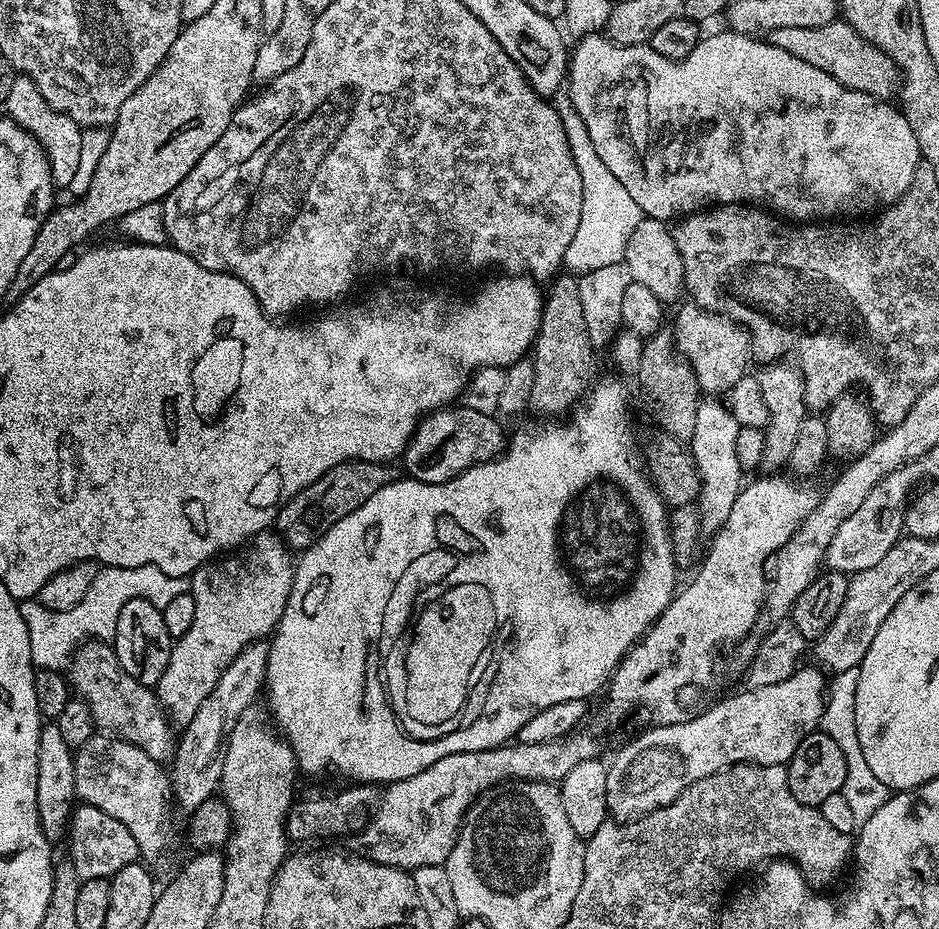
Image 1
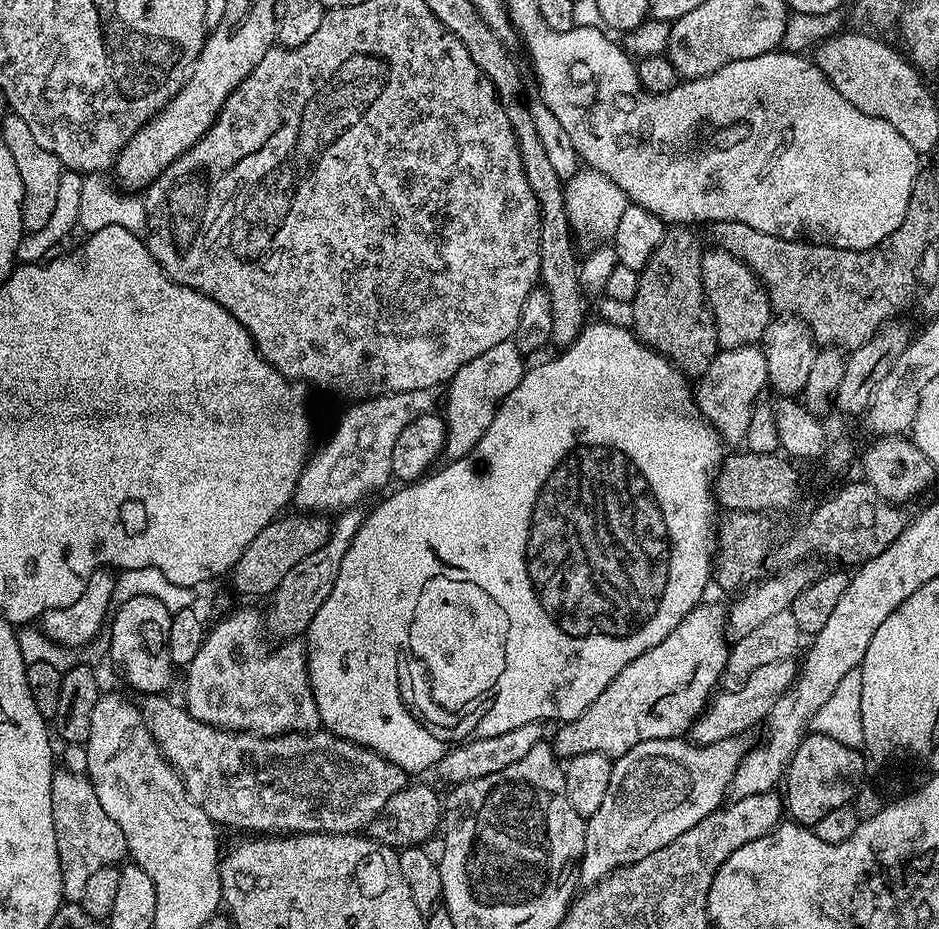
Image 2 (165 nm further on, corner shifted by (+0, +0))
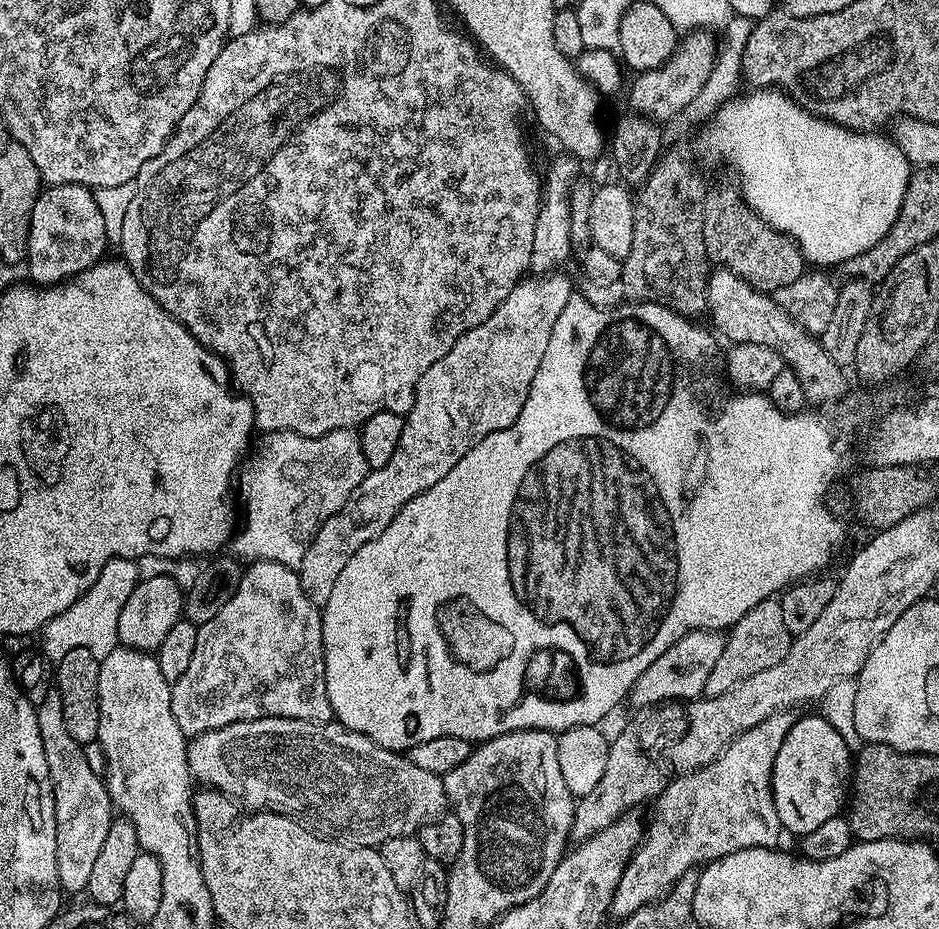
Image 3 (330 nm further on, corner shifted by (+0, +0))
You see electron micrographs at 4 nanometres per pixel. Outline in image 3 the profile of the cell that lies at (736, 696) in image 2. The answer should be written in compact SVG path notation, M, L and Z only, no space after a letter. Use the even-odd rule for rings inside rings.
M637 727L624 728L617 734L608 746L608 757L606 758L606 770L602 773L602 778L590 794L579 797L576 800L574 810L574 822L572 823L573 841L589 840L598 830L606 830L618 814L632 810L636 803L644 796L644 791L648 788L648 778L650 771L645 767L645 761L640 756L638 749L638 738L640 731Z

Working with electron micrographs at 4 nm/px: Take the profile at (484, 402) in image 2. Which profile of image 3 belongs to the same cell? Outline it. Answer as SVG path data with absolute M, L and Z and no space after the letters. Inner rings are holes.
M544 274L532 279L536 280L525 278L516 284L506 302L482 326L462 334L447 354L422 374L414 406L403 417L406 435L398 438L394 454L390 454L386 466L371 469L345 504L321 524L302 558L298 571L310 602L323 606L346 562L366 542L378 538L410 498L430 490L434 482L442 482L482 438L506 430L522 414L526 394L530 394L530 382L538 374L554 322L558 322L558 314L566 310L566 302L574 294L564 274ZM407 444L413 460L400 460ZM423 456L428 464L424 464Z

